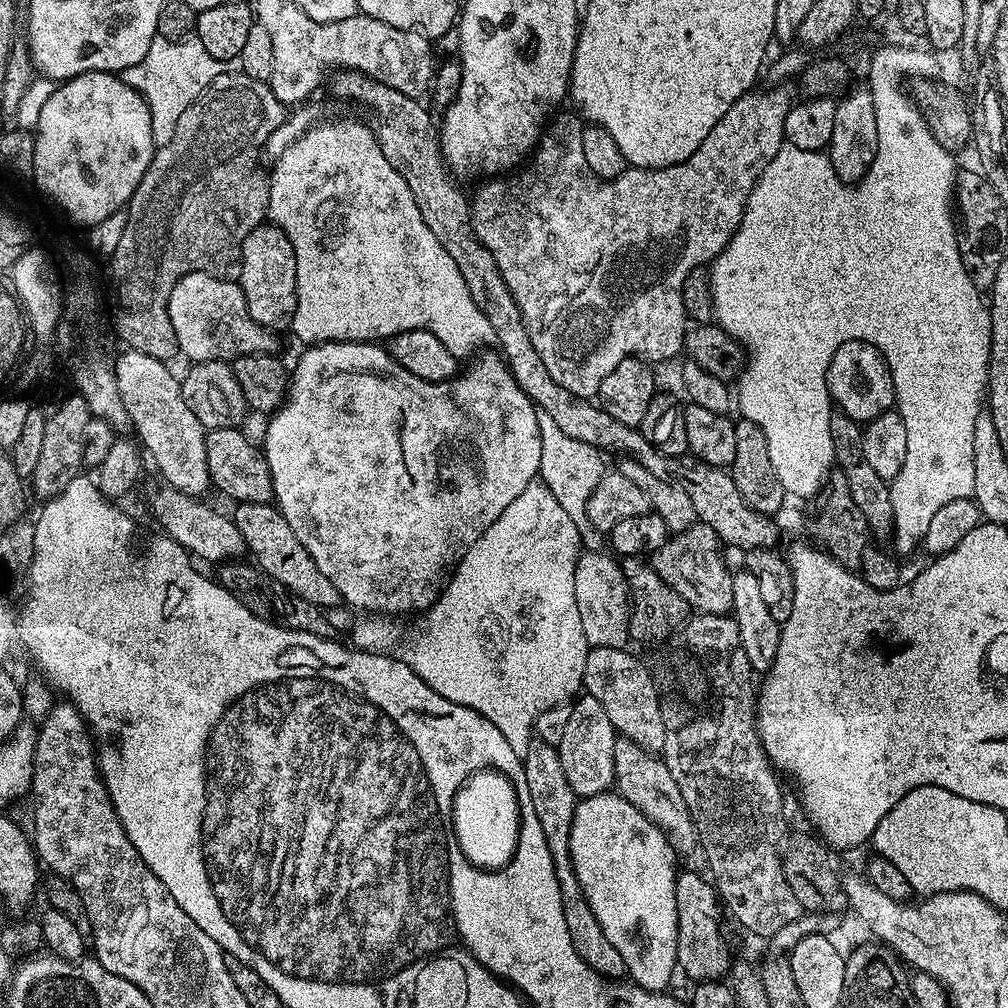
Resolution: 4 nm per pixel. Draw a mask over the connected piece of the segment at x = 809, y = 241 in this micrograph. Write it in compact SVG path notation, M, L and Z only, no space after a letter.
M917 103L879 104L876 106L878 122L878 150L874 162L864 179L855 184L845 184L838 178L830 158L823 152L799 149L785 142L778 154L764 169L752 193L744 206L736 232L730 242L716 255L710 265L712 281L712 314L715 323L725 332L729 332L737 342L746 349L746 363L734 384L734 398L739 415L758 425L767 440L767 453L771 466L778 476L787 495L798 498L813 499L827 480L834 466L830 420L834 413L834 405L828 395L828 367L830 358L846 341L864 341L873 345L887 362L894 382L895 409L906 431L906 457L902 462L902 470L891 483L896 485L896 506L910 506L910 534L924 537L931 519L938 514L941 506L956 501L958 498L970 498L974 488L974 422L982 410L982 403L987 391L990 316L981 291L973 284L969 272L962 265L960 247L957 244L957 225L954 223L954 185L958 165L952 161L953 153L940 145L938 138L932 133L932 126L918 110Z

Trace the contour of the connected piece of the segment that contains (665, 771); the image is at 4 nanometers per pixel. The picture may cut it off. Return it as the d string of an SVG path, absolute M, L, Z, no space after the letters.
M617 739L613 754L616 775L614 784L620 795L627 798L647 820L667 833L677 849L695 845L698 833L694 817L678 790L678 782L674 782L671 767L666 766L665 761L663 764L659 755L644 751L632 740Z

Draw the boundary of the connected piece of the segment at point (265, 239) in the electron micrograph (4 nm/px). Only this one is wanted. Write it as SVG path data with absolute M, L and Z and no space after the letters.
M265 222L246 234L240 251L238 283L245 294L246 310L254 322L279 330L291 321L296 309L296 259L294 246L290 246L290 238L286 238L282 229Z

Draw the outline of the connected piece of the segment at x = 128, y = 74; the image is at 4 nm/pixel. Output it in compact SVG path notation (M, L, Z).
M157 38L152 41L150 50L146 50L146 58L127 68L122 79L148 103L152 137L156 139L157 145L161 145L174 138L174 126L178 126L178 118L182 118L186 106L194 103L221 71L221 61L216 60L214 54L209 54L200 40Z

